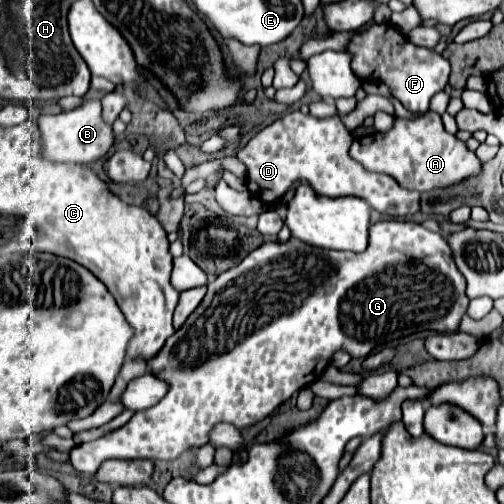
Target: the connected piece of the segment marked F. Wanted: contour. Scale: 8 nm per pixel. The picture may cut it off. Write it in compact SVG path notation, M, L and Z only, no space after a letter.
M373 24L365 32L355 34L345 52L349 52L351 68L359 80L375 80L383 82L391 88L391 96L397 98L409 112L425 114L429 110L431 98L445 90L449 84L451 64L447 58L429 48L419 48L407 40L403 32L399 32L393 24Z

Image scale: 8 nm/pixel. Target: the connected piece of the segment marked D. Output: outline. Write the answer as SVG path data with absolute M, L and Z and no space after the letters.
M291 112L255 134L247 146L237 152L237 158L247 166L249 192L269 206L281 200L295 182L305 180L319 194L357 196L371 208L395 218L419 212L417 192L407 192L391 176L363 170L361 164L355 164L349 158L347 152L352 142L353 137L339 116L315 118L311 114Z

